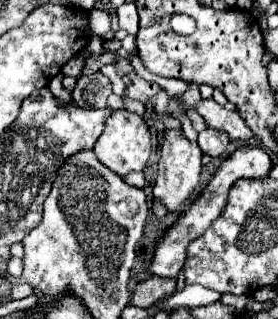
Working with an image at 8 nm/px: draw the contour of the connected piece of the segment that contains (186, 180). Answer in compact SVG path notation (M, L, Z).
M165 130L163 132L163 144L161 144L161 158L159 158L159 172L157 182L153 188L153 196L163 202L171 212L179 210L187 204L191 194L195 192L199 184L201 174L201 150L197 142L191 142L183 130Z

